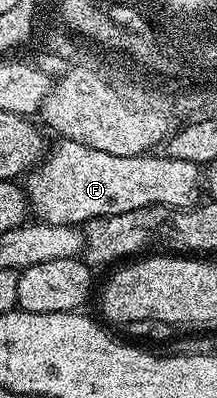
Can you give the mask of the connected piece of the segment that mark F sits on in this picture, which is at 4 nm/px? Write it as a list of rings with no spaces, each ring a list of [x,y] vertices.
[[[60,139],[55,143],[57,145],[47,150],[40,164],[26,177],[31,212],[46,223],[80,227],[96,217],[122,215],[138,207],[169,205],[175,209],[190,209],[201,200],[201,166],[186,163],[186,159],[167,155],[119,157],[73,141]]]

